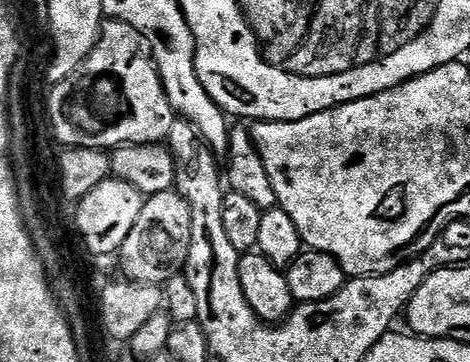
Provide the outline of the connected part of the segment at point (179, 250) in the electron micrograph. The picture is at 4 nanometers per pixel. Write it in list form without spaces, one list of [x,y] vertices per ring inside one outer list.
[[[172,190],[146,197],[133,230],[129,230],[129,238],[125,238],[117,253],[117,260],[123,263],[122,275],[136,284],[166,285],[184,271],[190,241],[191,211],[183,195]]]

